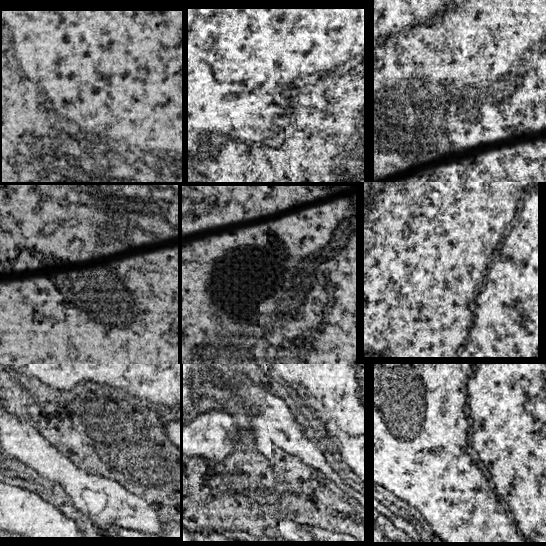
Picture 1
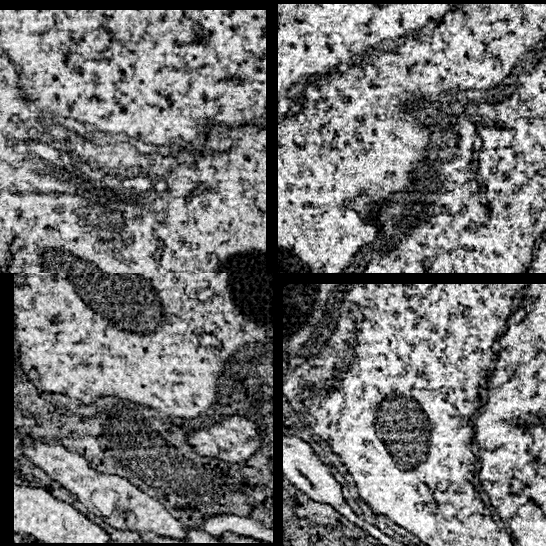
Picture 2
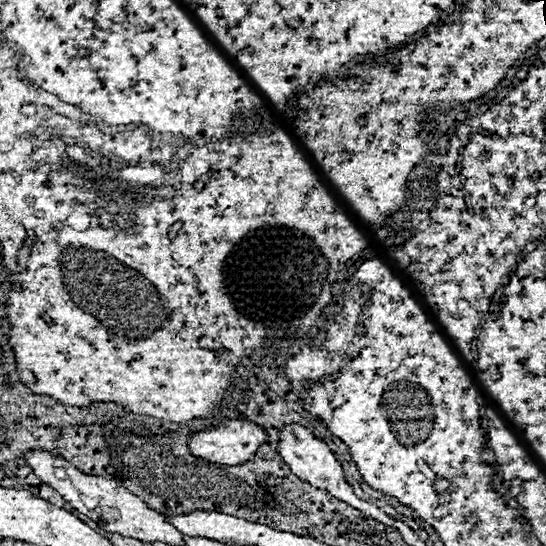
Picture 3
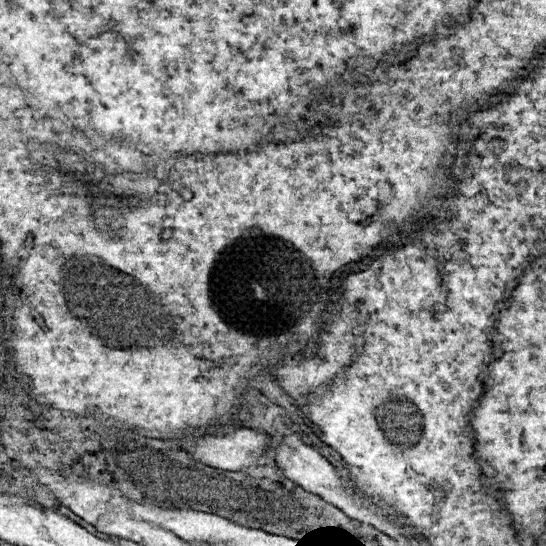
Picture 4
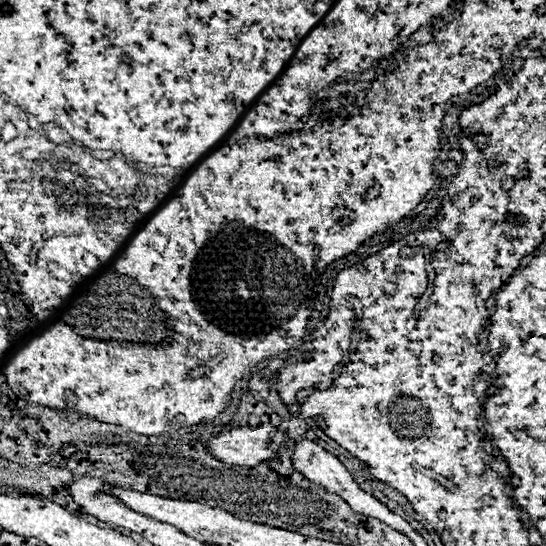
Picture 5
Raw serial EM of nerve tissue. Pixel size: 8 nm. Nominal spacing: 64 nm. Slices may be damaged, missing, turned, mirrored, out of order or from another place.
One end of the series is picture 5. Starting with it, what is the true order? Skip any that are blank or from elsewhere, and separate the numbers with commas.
5, 4, 3, 2, 1

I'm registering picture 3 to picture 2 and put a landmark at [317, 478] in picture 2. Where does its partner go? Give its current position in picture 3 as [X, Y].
[314, 461]

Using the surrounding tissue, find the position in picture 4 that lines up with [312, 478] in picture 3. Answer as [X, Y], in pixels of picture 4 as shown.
[305, 484]

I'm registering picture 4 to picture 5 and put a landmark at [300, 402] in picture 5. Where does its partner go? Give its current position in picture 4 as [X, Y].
[313, 403]

